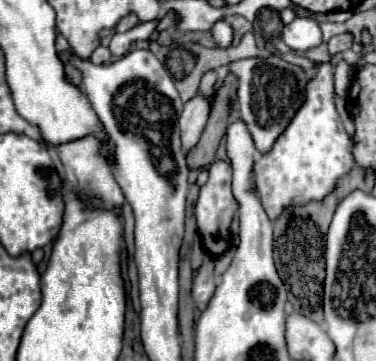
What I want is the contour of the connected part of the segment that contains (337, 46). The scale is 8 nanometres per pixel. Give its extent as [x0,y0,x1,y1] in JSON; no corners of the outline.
[328,33,354,55]

